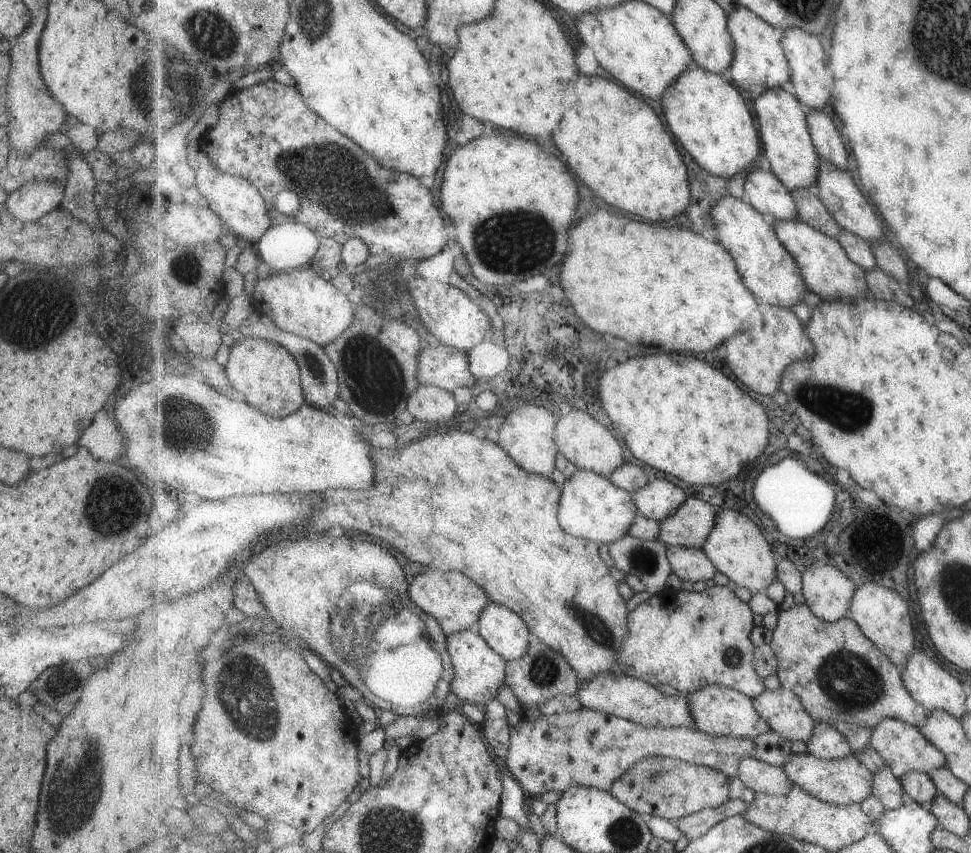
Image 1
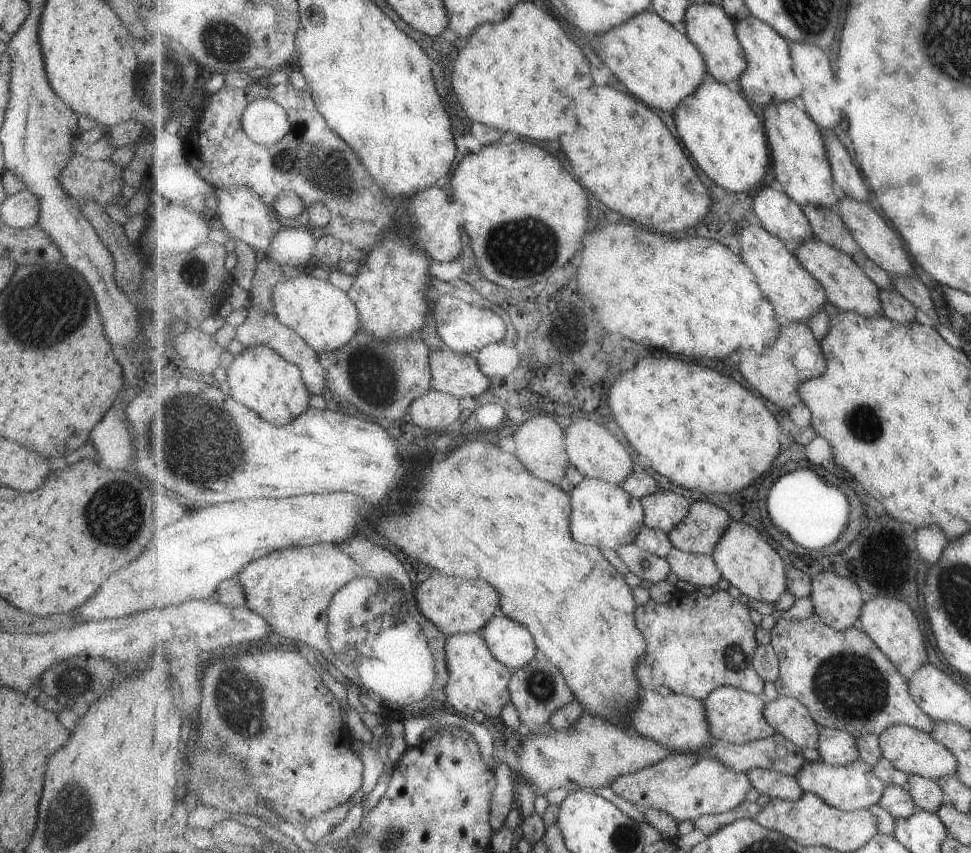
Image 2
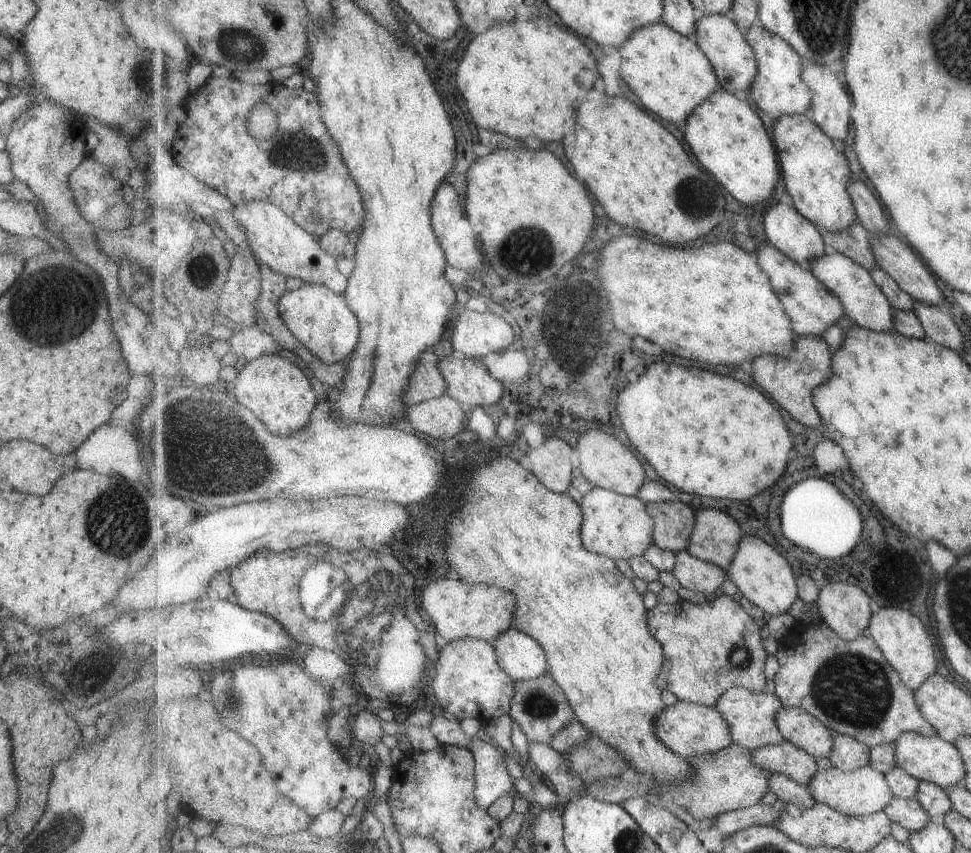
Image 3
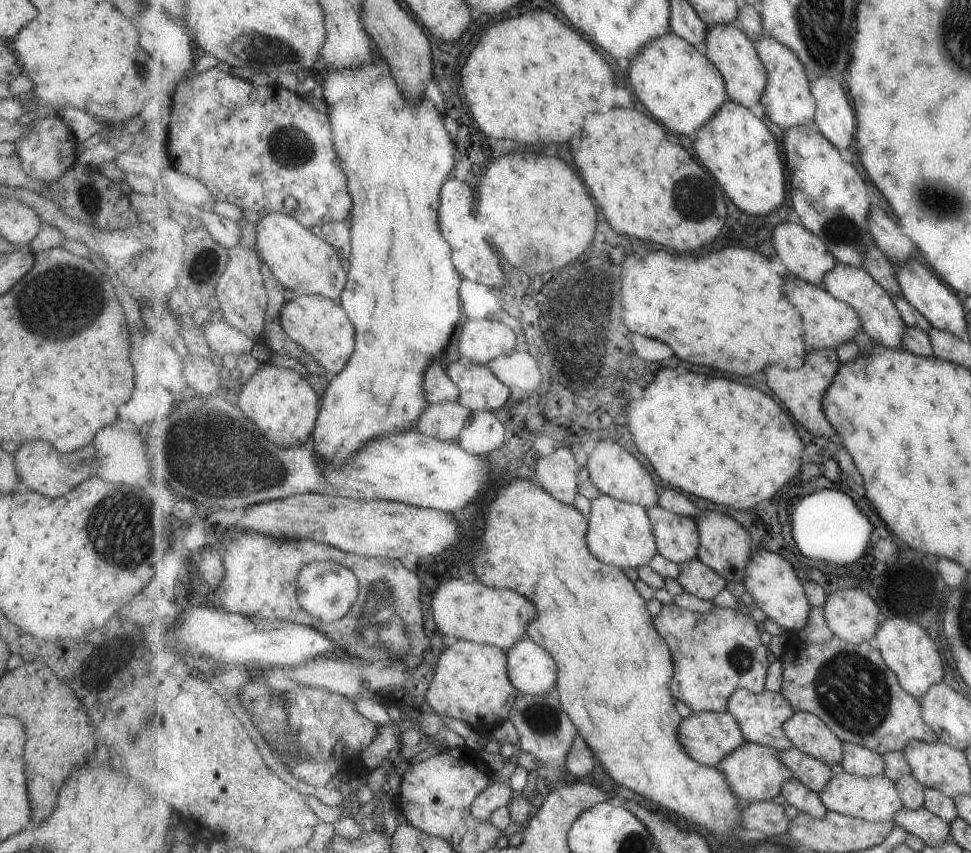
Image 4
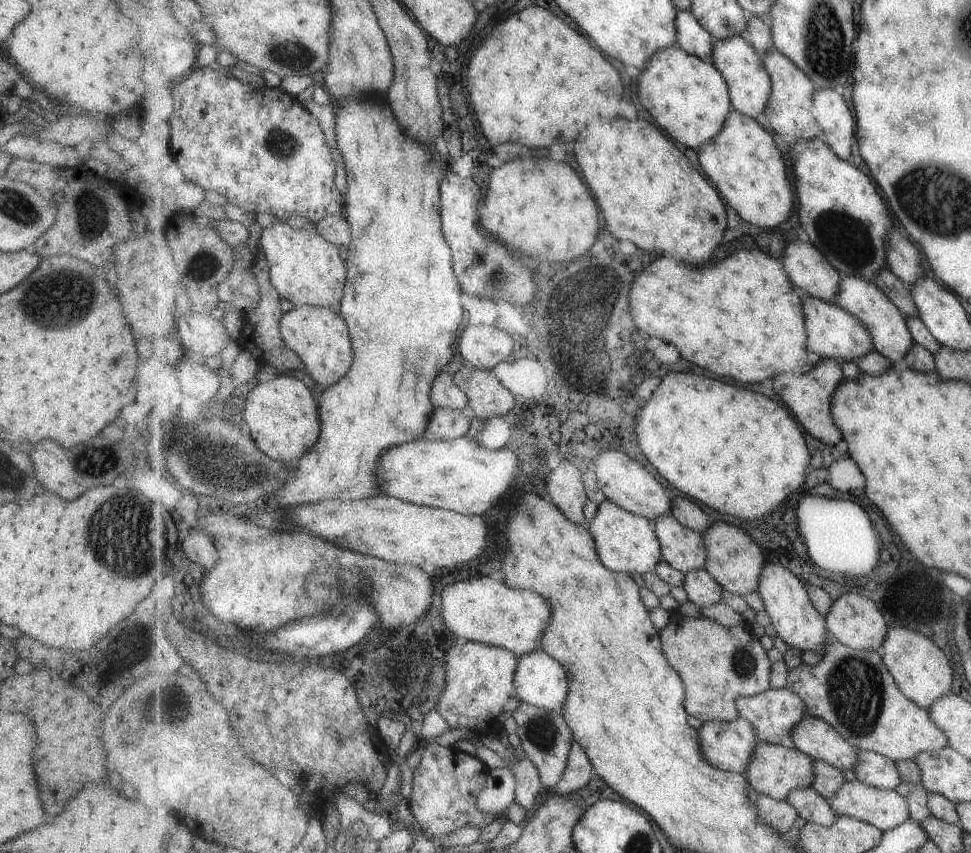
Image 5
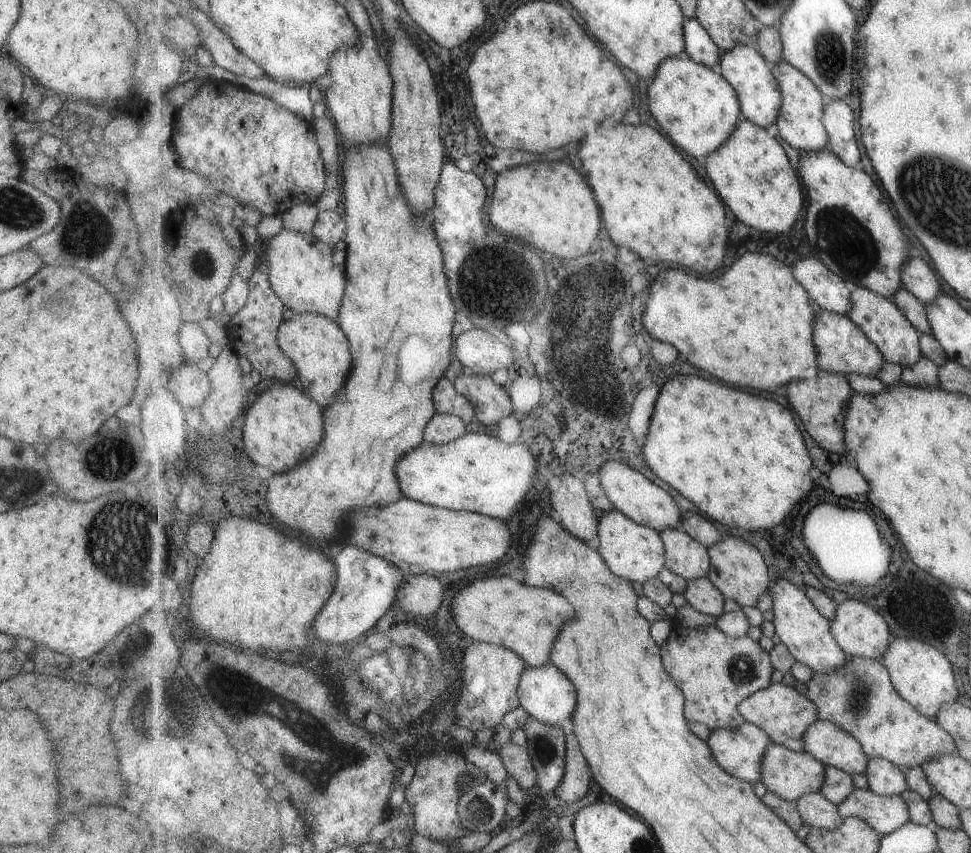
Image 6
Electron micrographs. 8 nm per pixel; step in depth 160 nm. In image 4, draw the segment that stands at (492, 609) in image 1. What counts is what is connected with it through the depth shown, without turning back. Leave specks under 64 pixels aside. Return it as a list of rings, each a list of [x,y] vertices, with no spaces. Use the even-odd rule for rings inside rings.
[[[525,636],[507,651],[509,676],[521,693],[540,695],[556,690],[557,662],[545,648]]]

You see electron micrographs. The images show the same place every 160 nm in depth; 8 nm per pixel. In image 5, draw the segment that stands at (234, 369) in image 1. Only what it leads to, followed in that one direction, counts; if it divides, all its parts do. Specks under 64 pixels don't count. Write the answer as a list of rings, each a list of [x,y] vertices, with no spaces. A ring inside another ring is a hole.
[[[277,374],[270,381],[258,383],[247,394],[241,413],[256,443],[273,460],[289,462],[293,458],[301,458],[319,440],[321,420],[317,397],[303,380],[290,374]]]

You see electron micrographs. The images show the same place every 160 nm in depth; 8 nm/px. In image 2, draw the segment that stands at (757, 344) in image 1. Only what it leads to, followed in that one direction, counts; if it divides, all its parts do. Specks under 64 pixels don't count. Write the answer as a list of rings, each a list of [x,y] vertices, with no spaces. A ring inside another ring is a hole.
[[[805,321],[781,322],[783,330],[781,336],[778,336],[769,348],[761,356],[755,356],[749,352],[743,358],[741,372],[747,378],[747,382],[759,390],[767,400],[783,406],[783,408],[793,408],[793,406],[803,406],[804,400],[797,388],[802,382],[809,380],[811,377],[821,376],[828,367],[827,357],[825,356],[822,344],[813,334],[812,328]]]

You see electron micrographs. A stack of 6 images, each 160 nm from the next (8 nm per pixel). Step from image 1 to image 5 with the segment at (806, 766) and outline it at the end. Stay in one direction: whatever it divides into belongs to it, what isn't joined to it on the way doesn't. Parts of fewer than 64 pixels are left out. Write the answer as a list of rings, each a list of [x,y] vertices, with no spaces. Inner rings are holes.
[[[858,778],[854,781],[847,781],[829,801],[833,810],[839,815],[847,815],[871,823],[883,832],[911,819],[908,800],[900,792],[897,792],[897,789],[889,790],[869,786]]]

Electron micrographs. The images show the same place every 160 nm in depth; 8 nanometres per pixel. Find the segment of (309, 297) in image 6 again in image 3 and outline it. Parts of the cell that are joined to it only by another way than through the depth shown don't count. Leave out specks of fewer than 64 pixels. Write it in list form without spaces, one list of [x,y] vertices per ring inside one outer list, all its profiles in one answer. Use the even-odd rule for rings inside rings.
[[[253,200],[249,204],[235,205],[232,216],[244,228],[255,259],[269,265],[286,277],[300,278],[305,284],[320,284],[345,294],[348,277],[339,272],[338,258],[331,256],[320,243],[320,239],[307,232],[297,220],[283,208],[269,201]]]

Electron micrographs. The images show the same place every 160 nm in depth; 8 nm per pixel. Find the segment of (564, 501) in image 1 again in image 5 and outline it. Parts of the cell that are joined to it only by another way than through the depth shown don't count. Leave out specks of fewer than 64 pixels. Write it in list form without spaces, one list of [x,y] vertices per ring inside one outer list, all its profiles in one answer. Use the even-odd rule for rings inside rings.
[[[608,498],[599,505],[589,529],[596,540],[601,562],[613,572],[640,574],[643,577],[645,573],[654,571],[664,560],[655,524],[644,516],[625,510]]]

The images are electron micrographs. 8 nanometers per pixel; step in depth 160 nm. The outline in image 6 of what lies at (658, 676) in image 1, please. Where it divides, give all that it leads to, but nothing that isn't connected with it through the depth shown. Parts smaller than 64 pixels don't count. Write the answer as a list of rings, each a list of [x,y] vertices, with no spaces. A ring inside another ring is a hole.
[[[678,620],[673,621],[668,638],[661,644],[665,668],[669,668],[669,674],[677,680],[686,696],[685,716],[691,722],[705,724],[710,730],[713,729],[736,729],[740,727],[746,718],[741,714],[740,702],[743,702],[754,692],[771,686],[771,674],[776,669],[771,660],[770,651],[761,648],[758,641],[749,636],[729,636],[716,625],[699,625],[687,627]]]

